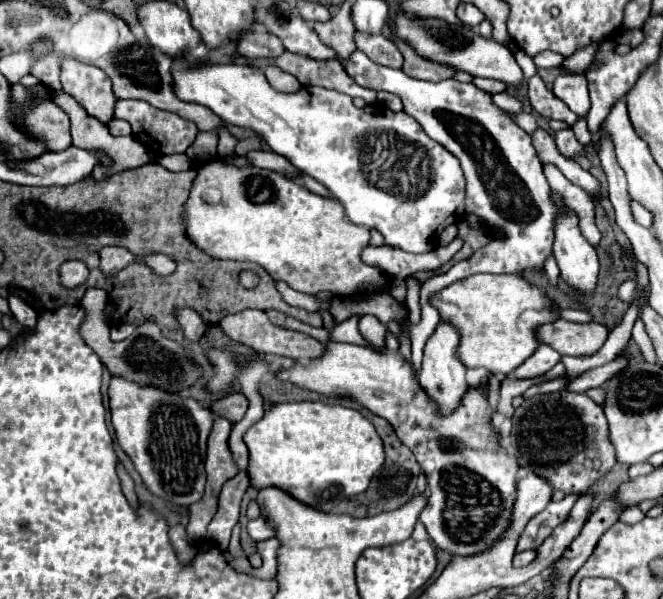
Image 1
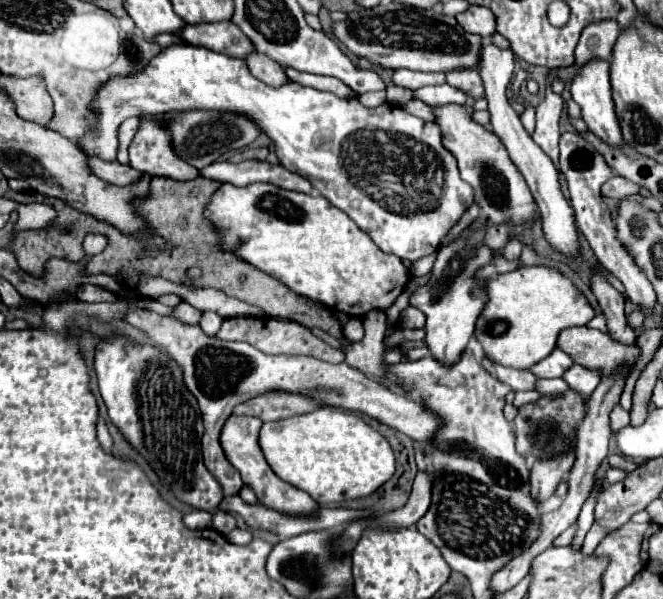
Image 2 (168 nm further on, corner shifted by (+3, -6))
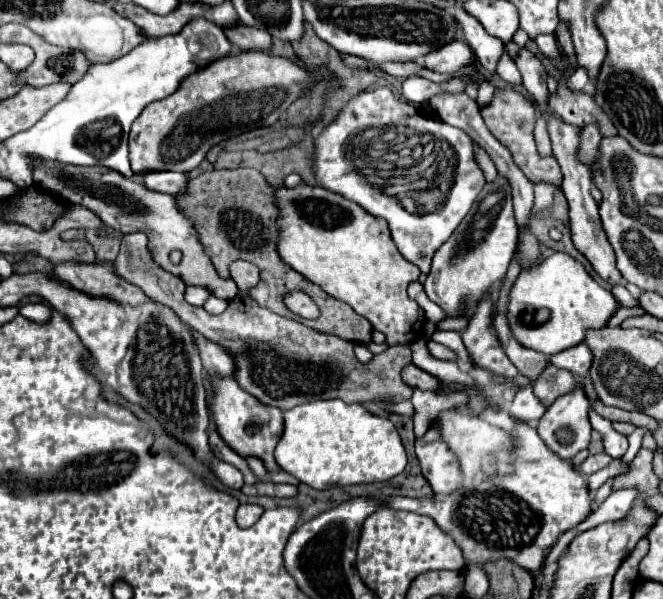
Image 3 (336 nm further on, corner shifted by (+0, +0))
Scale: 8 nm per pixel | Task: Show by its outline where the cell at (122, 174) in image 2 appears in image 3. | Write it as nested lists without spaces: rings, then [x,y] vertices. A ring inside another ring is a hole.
[[[148,172],[142,176],[136,176],[136,180],[142,182],[150,190],[172,194],[172,196],[184,194],[188,186],[188,176],[178,174],[178,172]]]

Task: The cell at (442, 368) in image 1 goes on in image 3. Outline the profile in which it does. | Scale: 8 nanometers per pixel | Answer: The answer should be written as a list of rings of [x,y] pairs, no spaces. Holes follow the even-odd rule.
[[[498,174],[496,180],[482,188],[468,216],[434,254],[432,270],[424,282],[428,298],[436,302],[446,316],[472,316],[480,298],[506,274],[516,250],[516,240],[518,226],[512,210],[512,186]],[[462,304],[466,308],[462,308]]]

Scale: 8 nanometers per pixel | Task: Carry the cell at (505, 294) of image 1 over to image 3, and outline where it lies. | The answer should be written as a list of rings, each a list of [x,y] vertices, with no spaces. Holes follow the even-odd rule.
[[[554,252],[538,266],[520,272],[512,286],[508,320],[514,338],[522,346],[552,356],[582,344],[588,330],[608,326],[608,320],[614,316],[618,306],[614,294],[602,288],[576,258],[566,252]],[[544,310],[548,314],[544,314]]]

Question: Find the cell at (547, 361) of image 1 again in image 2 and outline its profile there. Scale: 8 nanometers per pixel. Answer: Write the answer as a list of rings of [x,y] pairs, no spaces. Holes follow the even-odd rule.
[[[559,348],[553,350],[553,354],[549,354],[547,358],[543,358],[541,362],[537,362],[531,372],[537,376],[537,378],[559,378],[563,376],[563,372],[573,364],[573,360],[561,352]]]

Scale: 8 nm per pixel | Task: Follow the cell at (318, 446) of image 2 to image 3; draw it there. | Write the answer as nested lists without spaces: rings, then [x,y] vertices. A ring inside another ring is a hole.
[[[342,400],[310,402],[284,412],[284,434],[276,446],[274,456],[276,456],[276,462],[286,472],[290,472],[300,482],[316,490],[326,490],[332,486],[364,484],[364,482],[384,482],[398,476],[408,464],[400,434],[388,418],[380,418],[368,412],[362,404],[346,404]]]

